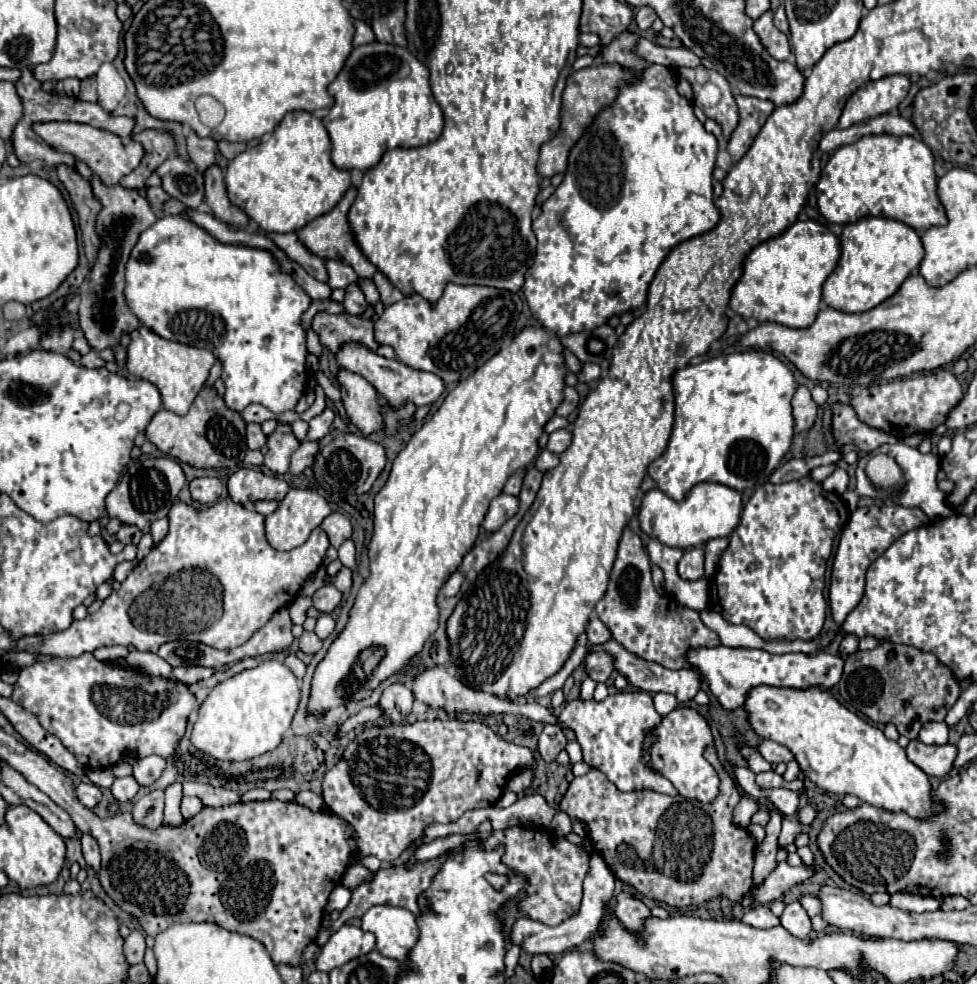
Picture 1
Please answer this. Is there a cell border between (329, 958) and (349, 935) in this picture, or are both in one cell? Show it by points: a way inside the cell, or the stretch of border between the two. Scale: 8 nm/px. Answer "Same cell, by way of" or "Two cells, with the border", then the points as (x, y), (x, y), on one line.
Same cell, by way of (337, 950)

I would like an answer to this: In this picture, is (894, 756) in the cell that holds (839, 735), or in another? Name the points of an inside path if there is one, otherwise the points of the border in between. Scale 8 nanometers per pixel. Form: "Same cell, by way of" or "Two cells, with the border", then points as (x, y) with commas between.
Same cell, by way of (851, 737), (873, 756)

